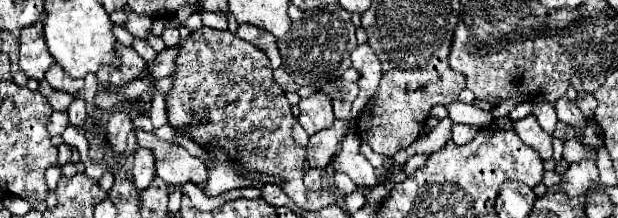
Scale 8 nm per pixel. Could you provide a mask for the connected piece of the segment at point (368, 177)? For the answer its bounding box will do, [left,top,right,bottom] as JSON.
[332,131,388,187]

